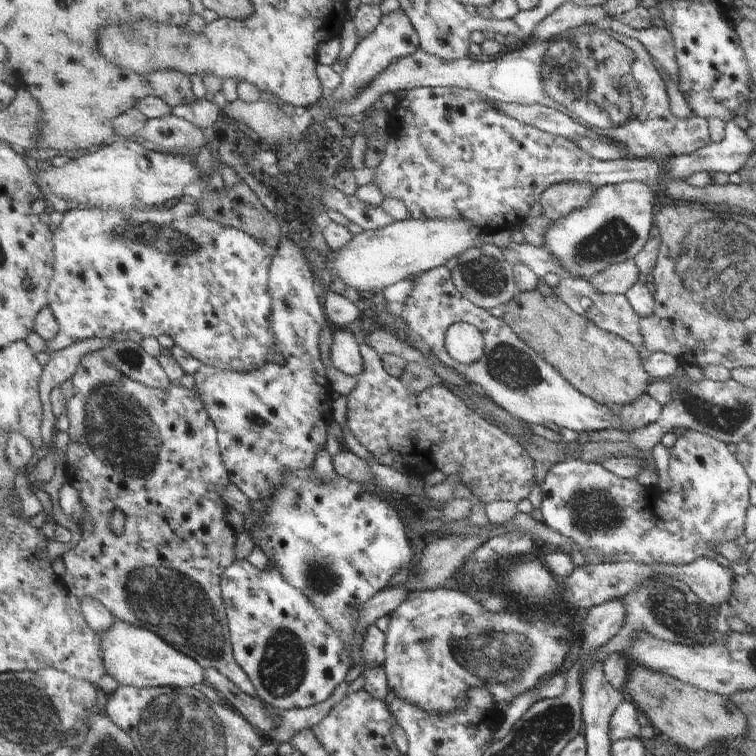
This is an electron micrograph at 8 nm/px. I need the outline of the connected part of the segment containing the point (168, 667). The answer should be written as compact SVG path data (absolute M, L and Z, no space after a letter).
M115 618L113 626L107 632L99 632L103 647L103 662L109 676L120 685L137 688L193 688L206 682L206 668L202 663L177 650L171 643L143 626L127 624Z

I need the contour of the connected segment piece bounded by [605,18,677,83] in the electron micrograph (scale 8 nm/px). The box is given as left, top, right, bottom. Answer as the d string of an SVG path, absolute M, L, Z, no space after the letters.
M608 19L606 29L626 38L637 40L649 53L649 56L661 66L661 70L667 74L671 82L677 83L677 67L674 59L674 48L672 47L671 36L663 27L649 26L646 29L632 29L618 20Z

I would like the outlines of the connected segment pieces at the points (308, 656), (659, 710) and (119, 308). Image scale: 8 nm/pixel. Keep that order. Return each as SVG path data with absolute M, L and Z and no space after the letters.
M245 559L235 561L222 574L222 592L224 600L227 601L235 658L245 670L245 674L251 678L259 698L265 704L279 711L309 708L325 702L335 692L335 688L345 682L353 665L345 642L315 608L311 598L293 584L289 584L273 565L269 565L267 570L259 570Z
M629 665L627 675L629 678L625 686L635 707L658 734L673 740L685 750L697 752L709 745L709 742L739 738L745 734L745 716L726 696L695 688L667 674L653 672L641 666Z
M159 204L159 206L147 207L144 209L117 210L116 208L73 208L67 210L67 216L63 218L63 224L54 228L55 234L55 276L51 282L50 293L47 294L49 306L61 326L59 336L47 343L48 354L53 354L61 348L67 348L75 342L83 342L89 338L103 338L108 336L129 335L131 332L139 332L142 336L170 336L177 346L182 348L184 354L195 357L203 365L219 368L225 372L253 372L264 368L267 362L273 362L278 358L275 352L277 338L271 328L271 314L273 314L273 298L270 288L270 268L272 265L273 253L267 246L260 243L250 234L238 228L227 228L219 222L205 218L200 212L180 220L171 220L173 212L170 206Z

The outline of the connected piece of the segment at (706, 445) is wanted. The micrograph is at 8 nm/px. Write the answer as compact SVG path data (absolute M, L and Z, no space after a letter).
M685 429L681 438L676 438L673 446L669 448L669 464L667 466L669 475L669 486L667 490L661 490L655 486L641 486L635 479L617 478L614 474L607 472L601 465L595 463L583 462L575 458L567 458L559 463L555 463L545 474L543 482L540 484L541 502L539 504L539 512L541 512L541 520L551 527L555 532L563 535L569 540L573 540L578 548L585 550L595 550L597 556L603 560L618 560L621 562L633 561L635 564L665 564L665 566L675 566L675 564L689 564L696 558L703 557L706 559L715 556L715 544L723 544L729 540L735 540L739 534L743 534L743 520L745 520L745 512L749 508L747 500L747 488L749 488L750 480L745 474L743 467L737 462L736 457L727 450L727 445L715 438L711 438L706 434Z

